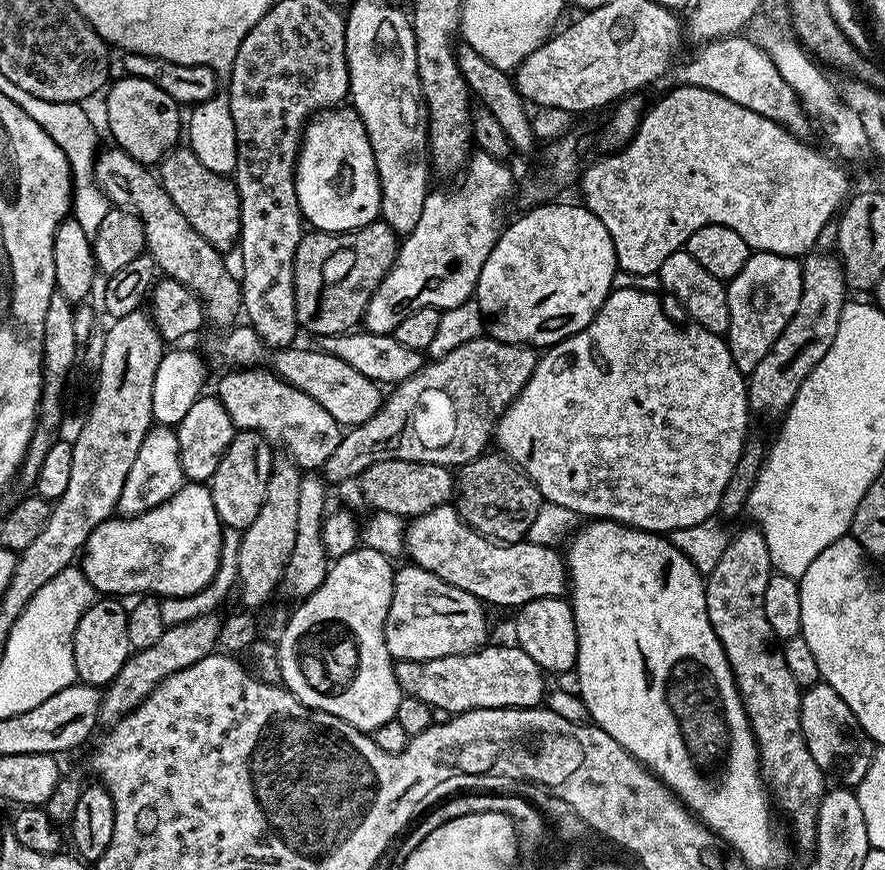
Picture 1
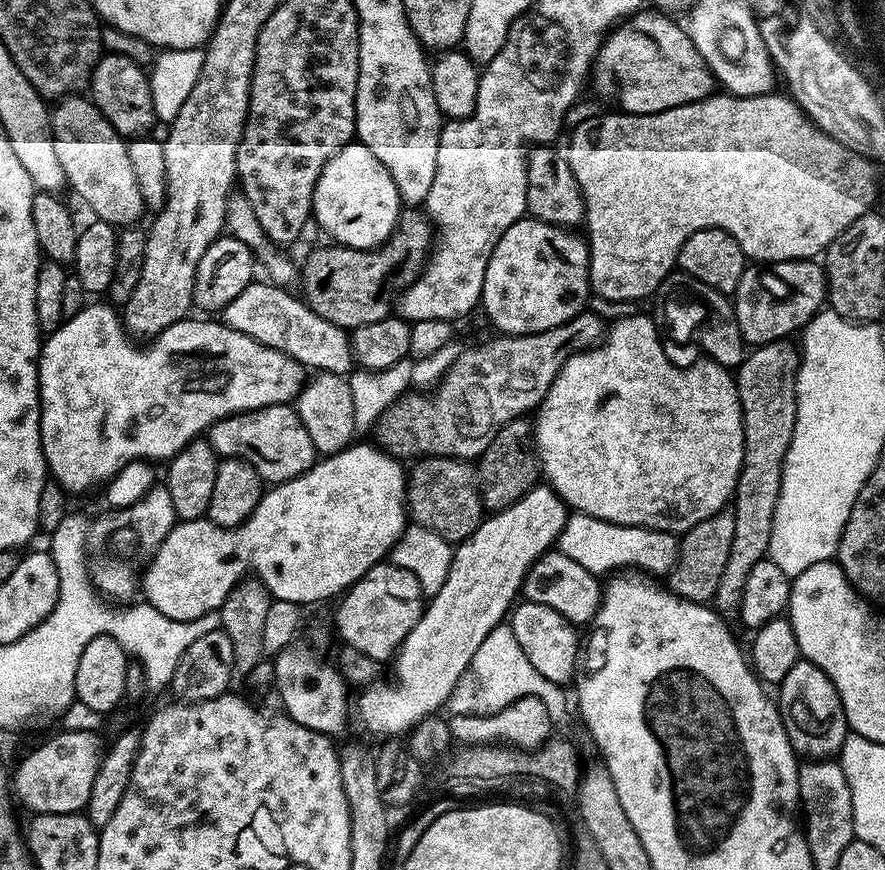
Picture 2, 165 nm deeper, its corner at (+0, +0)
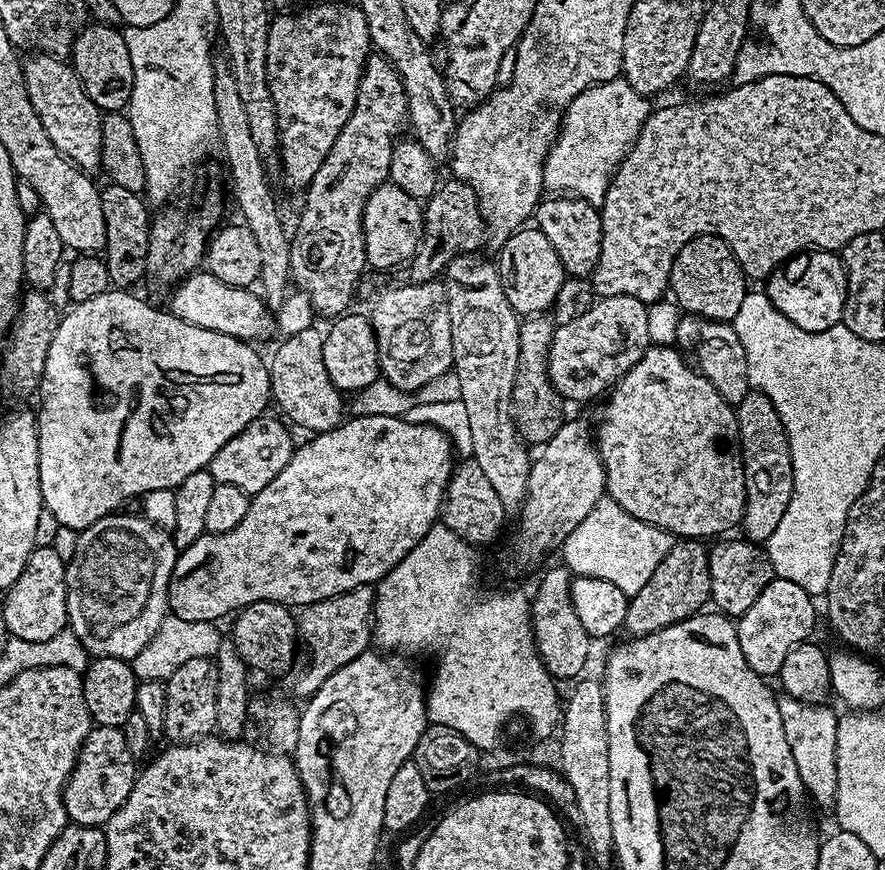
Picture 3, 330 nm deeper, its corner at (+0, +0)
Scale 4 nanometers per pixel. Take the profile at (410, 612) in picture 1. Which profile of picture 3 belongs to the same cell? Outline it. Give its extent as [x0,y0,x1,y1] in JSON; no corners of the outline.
[296,586,376,698]

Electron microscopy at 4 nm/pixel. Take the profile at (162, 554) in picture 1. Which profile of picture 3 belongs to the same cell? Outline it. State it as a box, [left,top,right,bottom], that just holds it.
[168,415,454,622]

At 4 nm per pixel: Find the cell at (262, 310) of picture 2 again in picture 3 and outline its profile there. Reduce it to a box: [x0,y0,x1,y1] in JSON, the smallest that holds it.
[170,270,274,342]

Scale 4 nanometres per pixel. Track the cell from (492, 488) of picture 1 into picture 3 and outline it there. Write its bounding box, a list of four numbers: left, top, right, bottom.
[512,314,566,446]

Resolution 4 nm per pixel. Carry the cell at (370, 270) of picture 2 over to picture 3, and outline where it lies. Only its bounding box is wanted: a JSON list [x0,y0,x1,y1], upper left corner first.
[410,178,486,284]

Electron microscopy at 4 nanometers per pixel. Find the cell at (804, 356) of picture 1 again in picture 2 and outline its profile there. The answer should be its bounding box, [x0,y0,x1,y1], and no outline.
[714,339,800,614]

